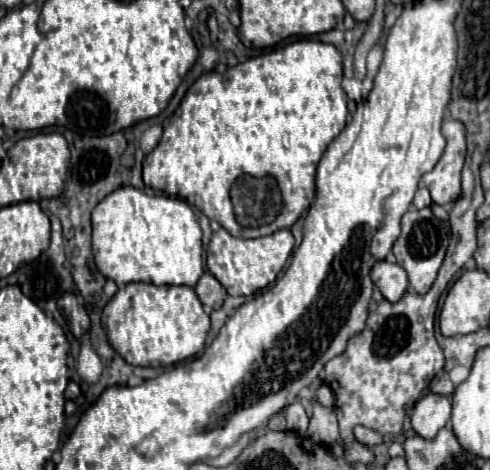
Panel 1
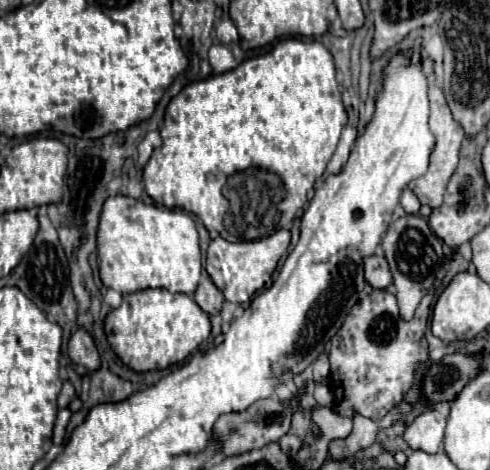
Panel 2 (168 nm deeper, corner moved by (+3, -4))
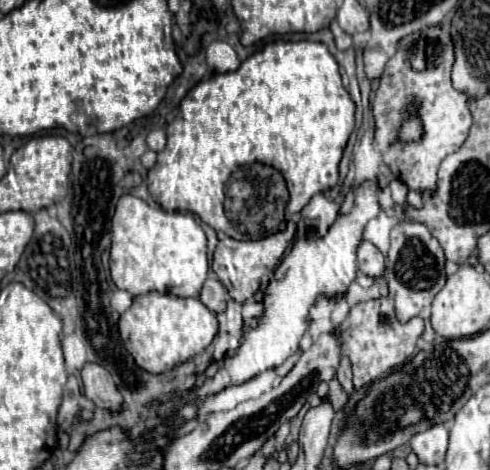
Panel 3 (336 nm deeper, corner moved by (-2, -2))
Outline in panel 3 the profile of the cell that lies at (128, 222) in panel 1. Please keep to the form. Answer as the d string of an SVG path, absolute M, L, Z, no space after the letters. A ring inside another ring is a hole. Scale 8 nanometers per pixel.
M124 194L120 196L118 204L116 204L116 212L114 212L114 218L112 218L112 248L110 248L110 276L112 276L112 282L120 288L120 290L128 290L132 296L138 296L138 294L146 294L146 292L152 292L152 290L158 290L158 292L170 292L170 294L176 294L176 296L182 296L182 298L188 298L188 296L198 296L200 290L202 290L202 284L208 276L208 256L206 256L206 234L204 230L200 228L200 224L196 222L196 218L190 214L190 212L173 211L172 214L168 214L168 211L163 210L159 206L151 206L146 204L144 200L136 198L136 196L130 196L130 194Z

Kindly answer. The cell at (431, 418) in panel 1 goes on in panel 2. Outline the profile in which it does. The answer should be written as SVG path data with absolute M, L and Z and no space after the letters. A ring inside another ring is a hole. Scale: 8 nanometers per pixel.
M427 410L419 414L411 426L407 426L405 442L411 446L411 450L437 454L441 450L445 422L445 416L441 416L437 410Z

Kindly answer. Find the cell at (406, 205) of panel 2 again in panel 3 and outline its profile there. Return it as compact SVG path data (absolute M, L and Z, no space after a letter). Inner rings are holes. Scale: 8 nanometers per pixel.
M392 180L392 182L390 182L390 190L392 190L392 198L394 198L396 204L400 204L400 206L406 206L406 204L408 204L408 202L406 202L408 186L406 186L404 182L400 182L400 180Z

